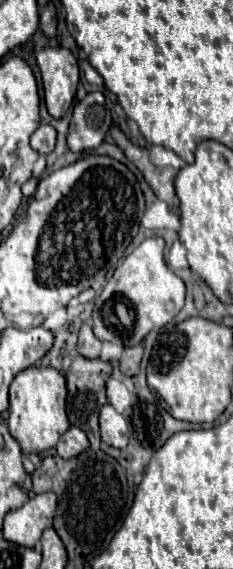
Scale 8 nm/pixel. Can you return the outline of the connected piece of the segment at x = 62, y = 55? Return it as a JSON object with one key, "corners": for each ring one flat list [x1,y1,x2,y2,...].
{"corners":[[44,48,36,54,36,60,42,72,48,112,52,118,64,118,78,90,78,62,66,48]]}

